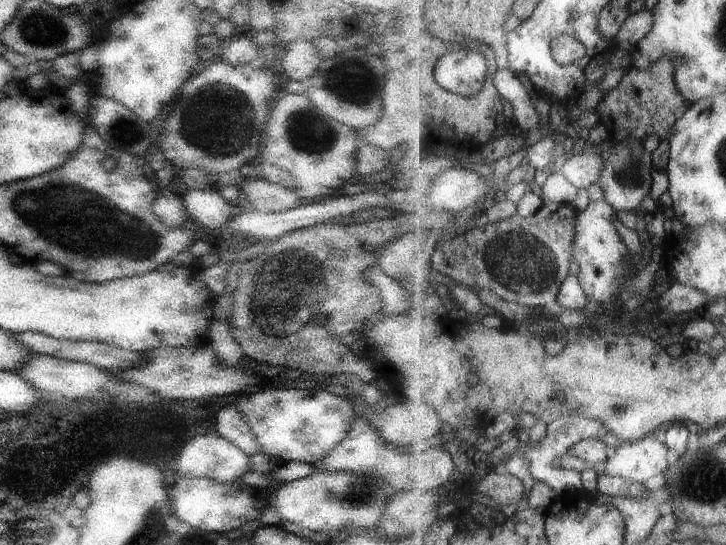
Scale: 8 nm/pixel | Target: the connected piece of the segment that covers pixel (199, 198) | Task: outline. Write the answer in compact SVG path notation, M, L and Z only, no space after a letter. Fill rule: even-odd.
M217 188L210 191L190 189L183 197L192 224L216 231L228 225L236 216L235 204L226 202Z

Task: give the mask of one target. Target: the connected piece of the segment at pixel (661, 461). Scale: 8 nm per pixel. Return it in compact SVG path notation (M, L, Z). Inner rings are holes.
M650 435L638 442L621 442L616 455L607 462L605 473L632 482L647 484L654 477L667 472L670 448L663 436Z

